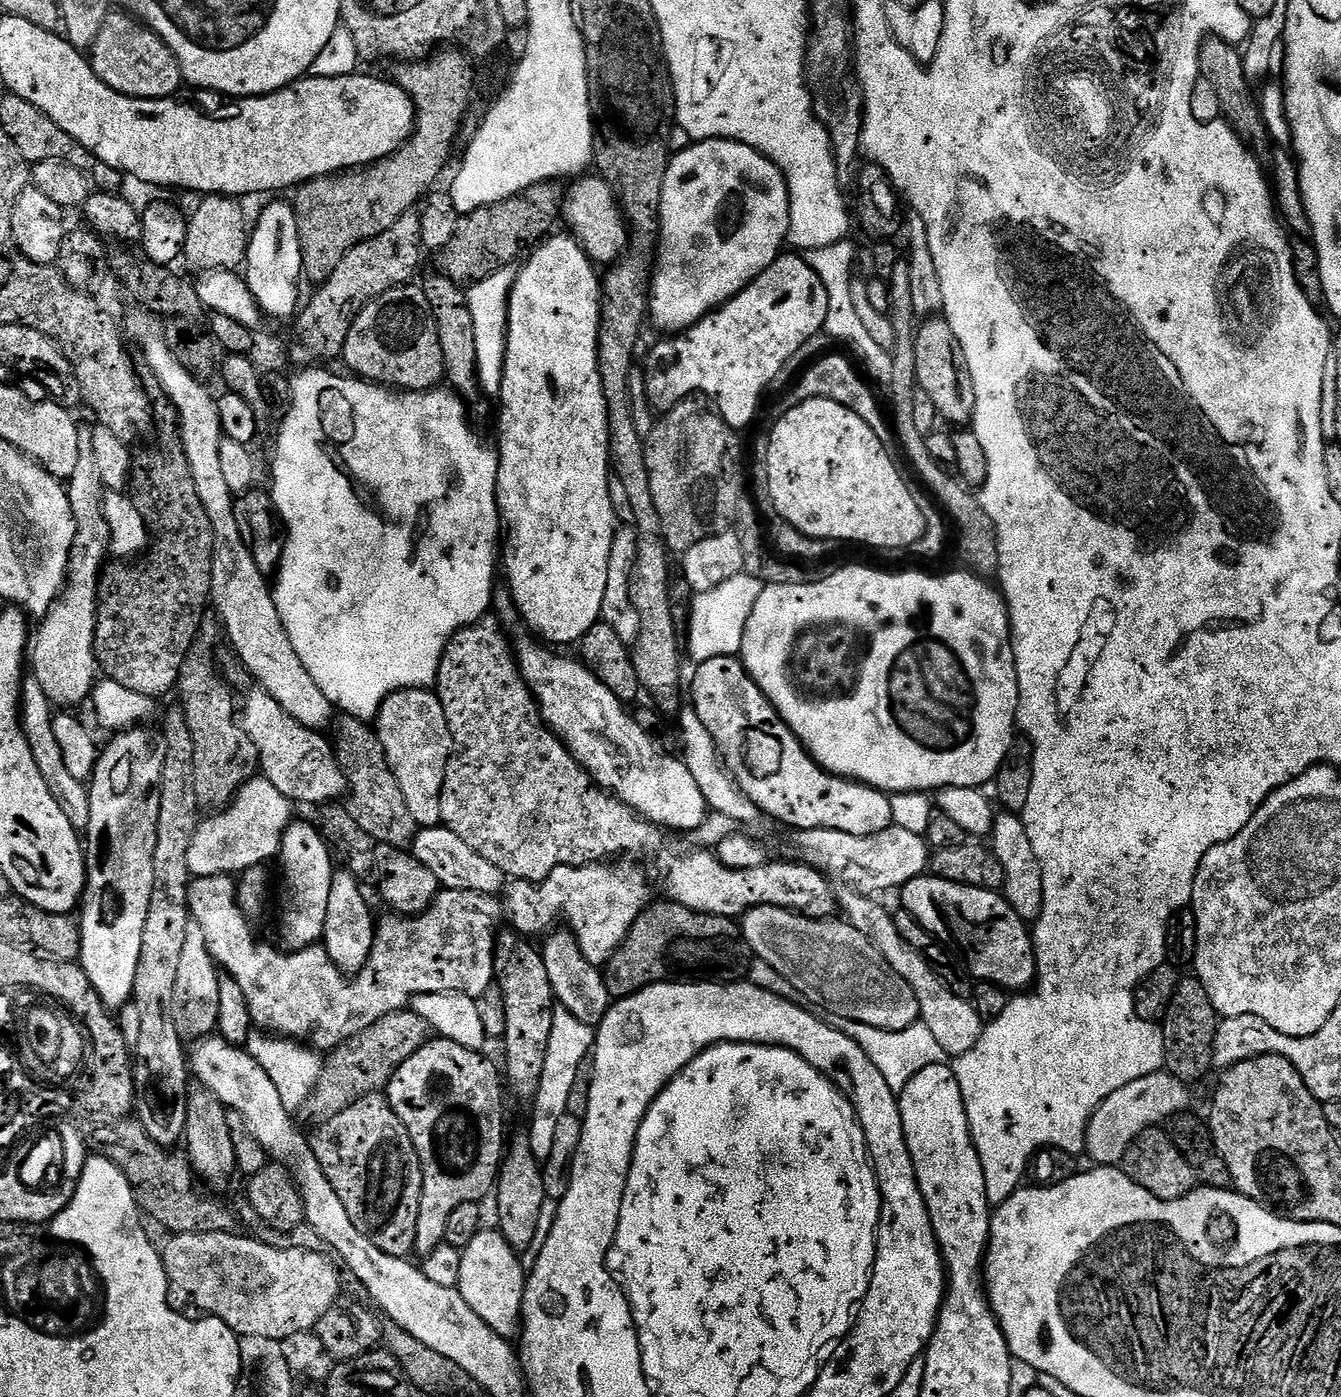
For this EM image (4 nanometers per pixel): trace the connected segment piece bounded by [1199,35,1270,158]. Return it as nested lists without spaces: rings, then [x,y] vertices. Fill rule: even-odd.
[[[1206,36],[1201,42],[1200,48],[1199,79],[1210,82],[1210,87],[1218,94],[1220,115],[1232,127],[1232,132],[1238,134],[1238,138],[1243,144],[1248,145],[1257,157],[1267,157],[1270,152],[1268,127],[1264,124],[1264,113],[1260,110],[1254,92],[1252,96],[1254,84],[1249,80],[1244,69],[1244,57],[1241,49],[1237,45],[1224,41],[1219,36]]]

